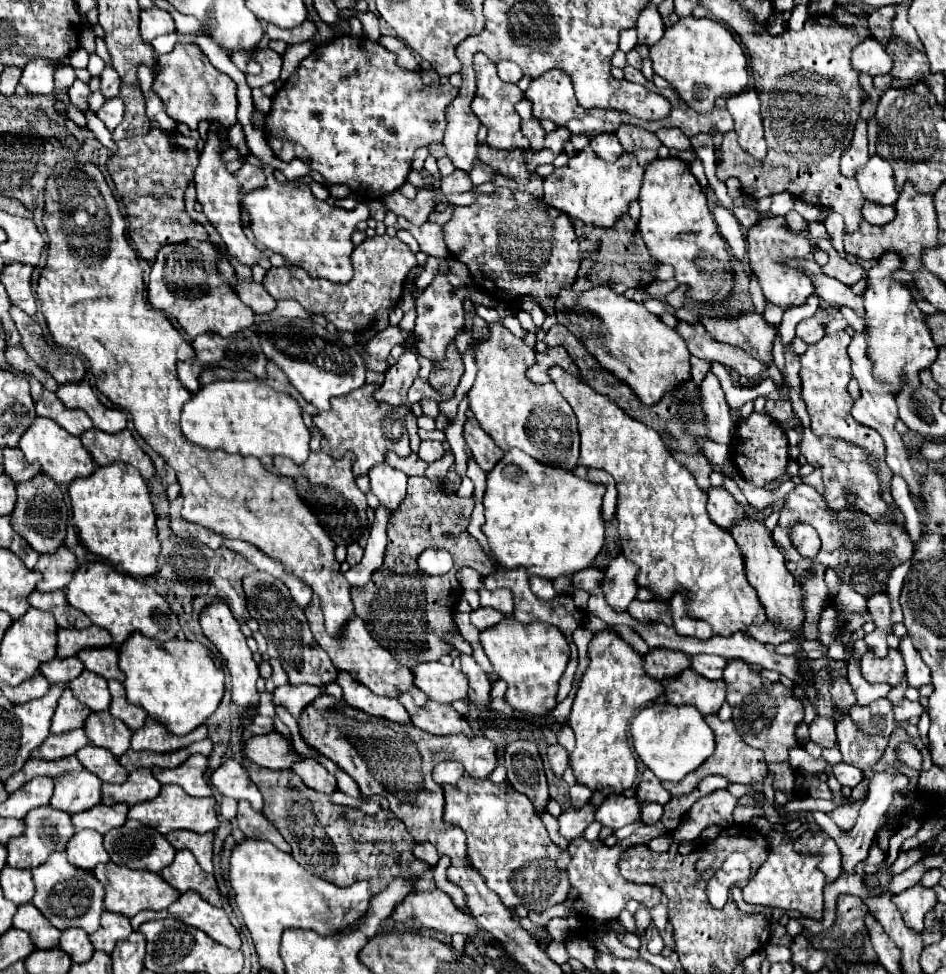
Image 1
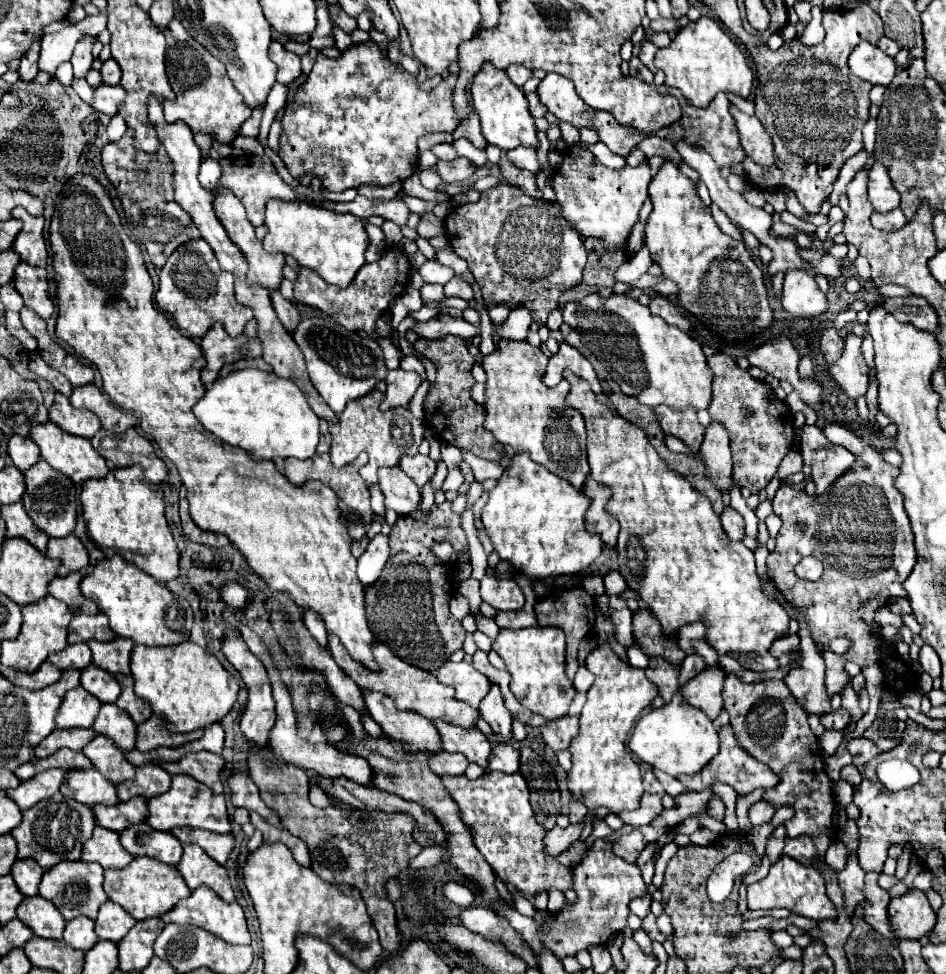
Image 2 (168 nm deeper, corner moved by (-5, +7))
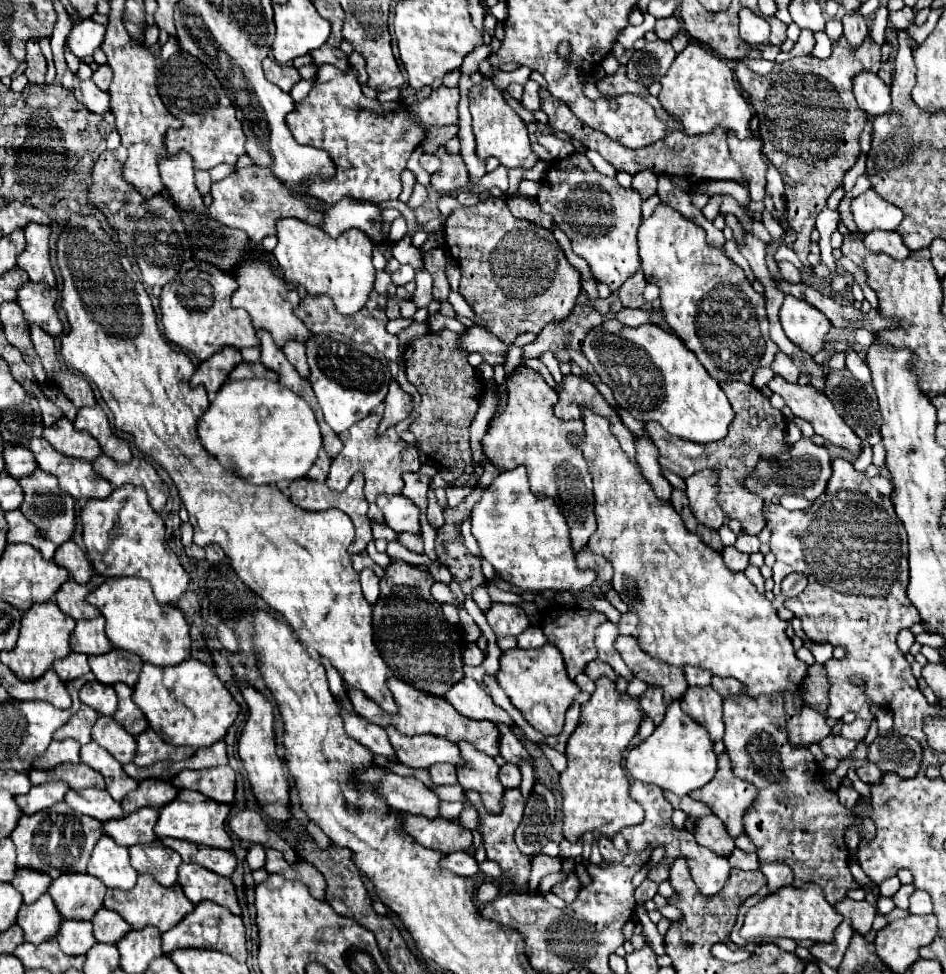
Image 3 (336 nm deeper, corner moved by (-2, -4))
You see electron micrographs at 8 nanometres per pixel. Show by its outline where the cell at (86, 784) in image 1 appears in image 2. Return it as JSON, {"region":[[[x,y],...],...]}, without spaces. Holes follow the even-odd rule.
{"region":[[[96,768],[88,770],[70,770],[62,782],[60,792],[82,804],[116,804],[116,786],[110,784]]]}

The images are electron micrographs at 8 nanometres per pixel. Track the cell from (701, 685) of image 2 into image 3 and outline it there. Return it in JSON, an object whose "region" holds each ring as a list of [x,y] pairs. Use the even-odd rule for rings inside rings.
{"region":[[[689,687],[681,701],[681,709],[707,729],[711,741],[723,737],[723,697],[713,687]]]}

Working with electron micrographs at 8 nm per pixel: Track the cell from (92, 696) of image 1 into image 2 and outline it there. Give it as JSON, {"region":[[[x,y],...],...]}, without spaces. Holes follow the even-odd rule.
{"region":[[[88,664],[80,672],[80,684],[92,696],[96,696],[102,704],[104,702],[116,702],[118,696],[120,696],[120,684],[114,680],[112,674],[98,668],[96,664]]]}

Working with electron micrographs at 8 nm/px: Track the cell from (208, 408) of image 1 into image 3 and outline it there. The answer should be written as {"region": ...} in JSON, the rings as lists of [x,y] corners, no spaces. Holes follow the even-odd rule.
{"region":[[[227,381],[197,427],[199,439],[221,465],[235,467],[237,475],[253,485],[295,481],[307,475],[321,449],[321,431],[307,401],[277,381]]]}

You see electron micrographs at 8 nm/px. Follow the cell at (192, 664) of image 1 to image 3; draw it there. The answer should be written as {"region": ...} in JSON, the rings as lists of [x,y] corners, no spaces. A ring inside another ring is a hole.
{"region":[[[185,659],[177,667],[155,667],[145,663],[135,685],[133,701],[165,743],[189,745],[195,749],[209,747],[223,739],[239,713],[237,701],[215,671],[197,659]]]}

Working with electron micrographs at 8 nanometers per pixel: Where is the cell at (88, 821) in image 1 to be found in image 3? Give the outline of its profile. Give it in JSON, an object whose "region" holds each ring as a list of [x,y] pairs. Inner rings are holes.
{"region":[[[145,807],[143,811],[135,811],[123,819],[111,819],[103,823],[103,831],[113,837],[119,845],[137,845],[137,843],[153,843],[155,837],[155,823],[159,811]]]}

